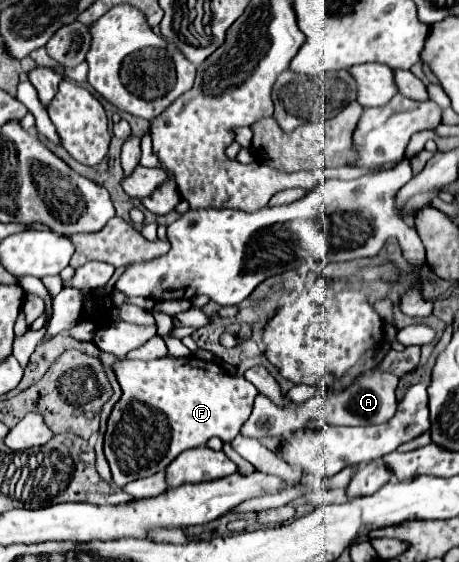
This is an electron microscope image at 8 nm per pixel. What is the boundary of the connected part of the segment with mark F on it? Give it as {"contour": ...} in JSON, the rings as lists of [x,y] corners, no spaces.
{"contour":[[[167,355],[153,361],[117,359],[113,371],[123,395],[107,419],[105,457],[117,487],[163,471],[179,453],[201,447],[211,437],[231,441],[249,419],[259,393],[243,377],[227,375],[223,365],[193,355],[181,359]]]}

